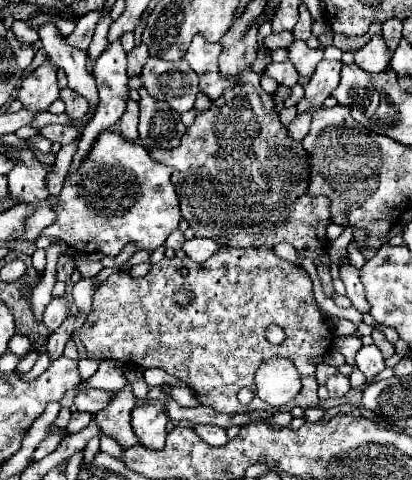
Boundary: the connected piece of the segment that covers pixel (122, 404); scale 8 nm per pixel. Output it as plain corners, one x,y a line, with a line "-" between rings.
126,384
122,390
118,390
108,406
96,414
96,424
100,426
102,434
114,438
122,450
138,444
138,436
132,430
130,412
136,404
136,396
132,392
132,386

